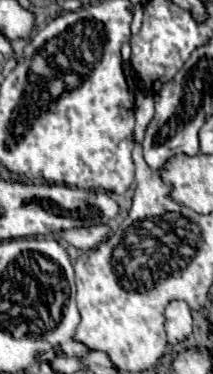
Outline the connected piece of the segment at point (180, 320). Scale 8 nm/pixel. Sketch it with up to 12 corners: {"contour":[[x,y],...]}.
{"contour":[[186,301],[166,307],[166,333],[178,343],[192,333]]}

